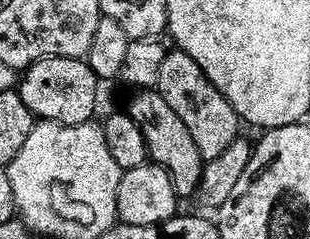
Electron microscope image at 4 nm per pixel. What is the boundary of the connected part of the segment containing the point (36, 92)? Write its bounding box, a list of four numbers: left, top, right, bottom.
[17,56,101,124]

